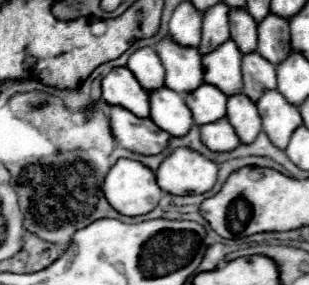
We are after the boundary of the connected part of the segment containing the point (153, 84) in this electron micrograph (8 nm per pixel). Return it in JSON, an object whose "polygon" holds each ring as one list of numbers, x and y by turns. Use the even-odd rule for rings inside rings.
{"polygon":[[150,47,138,49,136,53,130,55,126,67,134,73,138,83,148,93,158,91,158,89,164,87,164,67,162,67,162,61,158,59,154,49,150,49]]}

